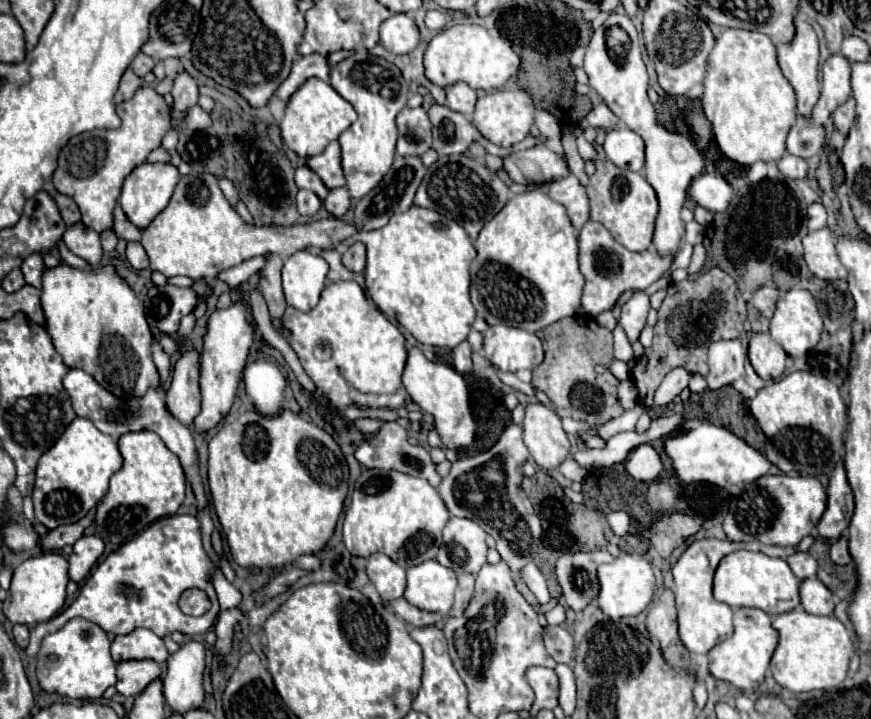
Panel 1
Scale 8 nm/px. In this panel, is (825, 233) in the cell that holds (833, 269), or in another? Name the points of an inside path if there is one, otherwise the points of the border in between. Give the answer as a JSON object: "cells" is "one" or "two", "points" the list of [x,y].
{"cells":"one","points":[[823,251]]}

